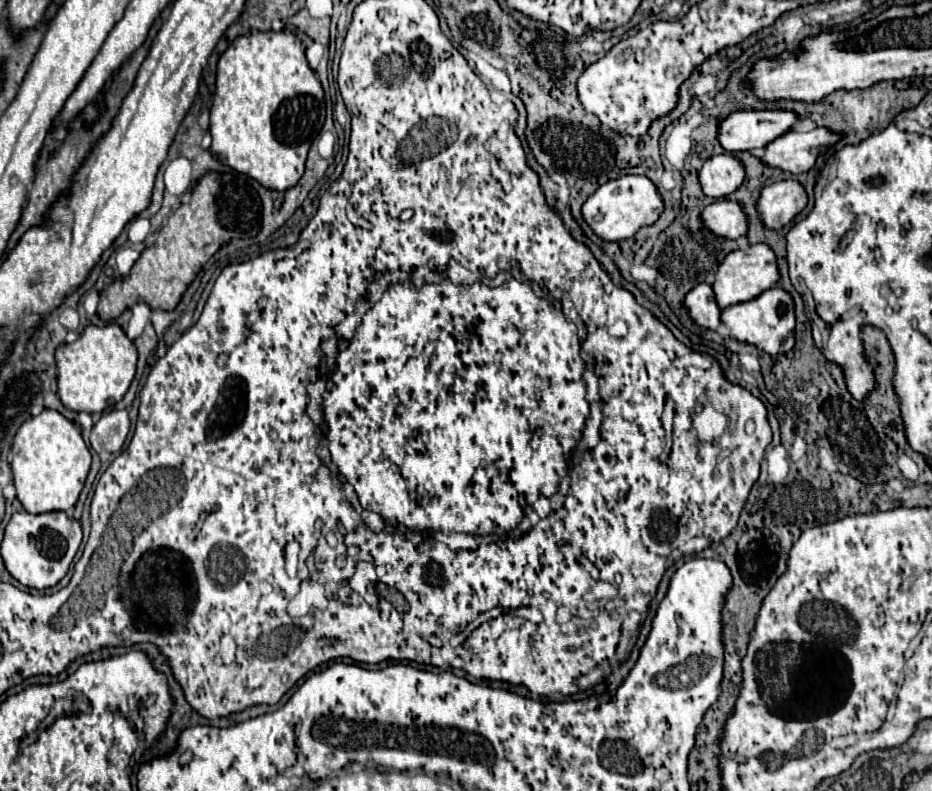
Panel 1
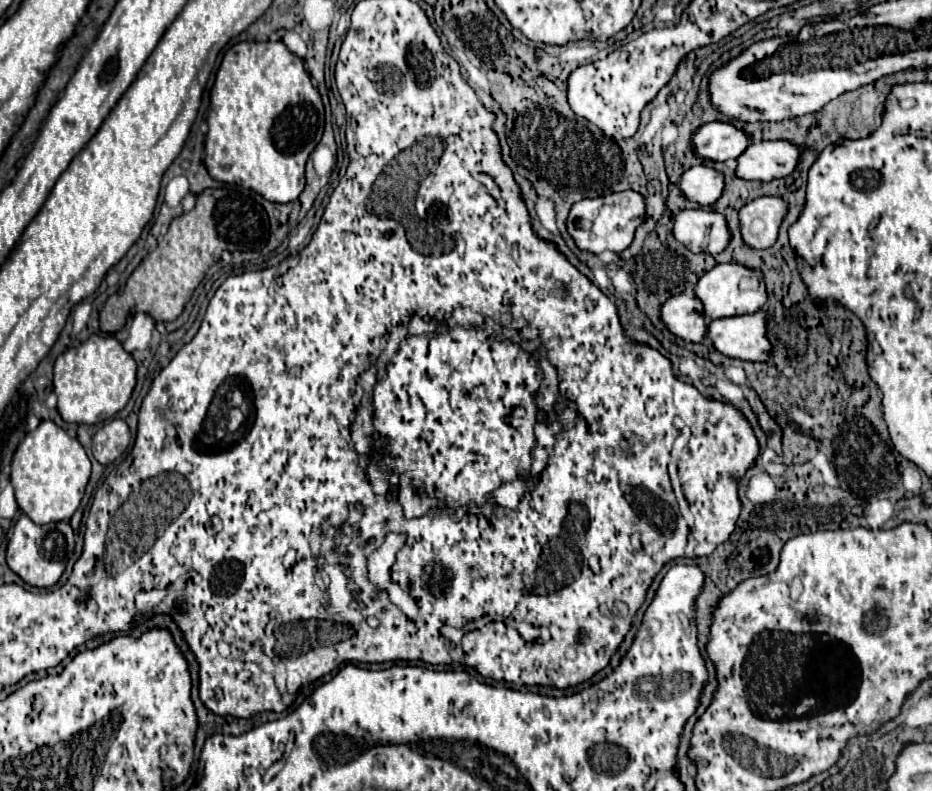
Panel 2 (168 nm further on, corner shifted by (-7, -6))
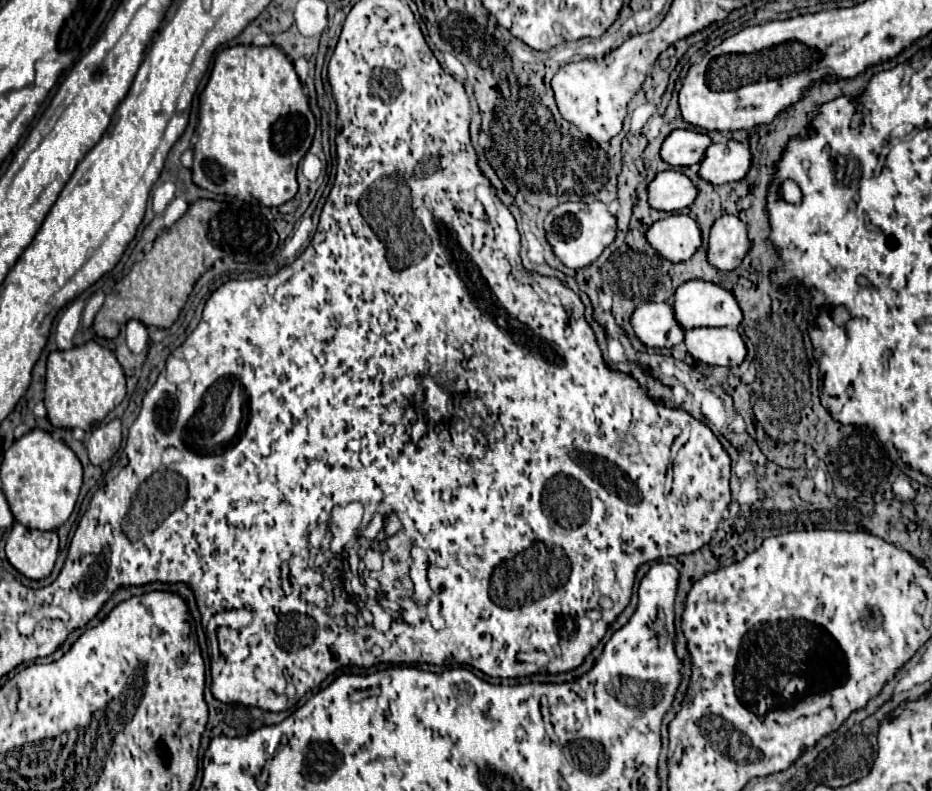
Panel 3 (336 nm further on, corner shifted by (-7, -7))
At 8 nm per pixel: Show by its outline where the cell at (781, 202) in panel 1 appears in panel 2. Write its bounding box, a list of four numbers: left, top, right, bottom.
[738,196,786,250]

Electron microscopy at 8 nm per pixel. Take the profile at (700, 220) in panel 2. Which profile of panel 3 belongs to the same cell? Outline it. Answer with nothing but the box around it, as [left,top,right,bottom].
[648,213,702,263]

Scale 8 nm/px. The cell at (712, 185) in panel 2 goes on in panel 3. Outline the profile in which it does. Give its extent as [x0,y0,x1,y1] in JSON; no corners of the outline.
[650,171,698,211]

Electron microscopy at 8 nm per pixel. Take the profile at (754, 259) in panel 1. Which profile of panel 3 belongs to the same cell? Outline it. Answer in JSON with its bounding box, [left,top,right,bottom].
[674,279,744,329]

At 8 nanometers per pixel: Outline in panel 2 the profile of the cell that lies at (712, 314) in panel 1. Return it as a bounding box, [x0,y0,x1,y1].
[660,294,708,342]

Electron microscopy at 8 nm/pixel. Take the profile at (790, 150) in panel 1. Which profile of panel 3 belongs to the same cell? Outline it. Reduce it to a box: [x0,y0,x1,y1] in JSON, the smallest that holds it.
[700,143,752,183]

